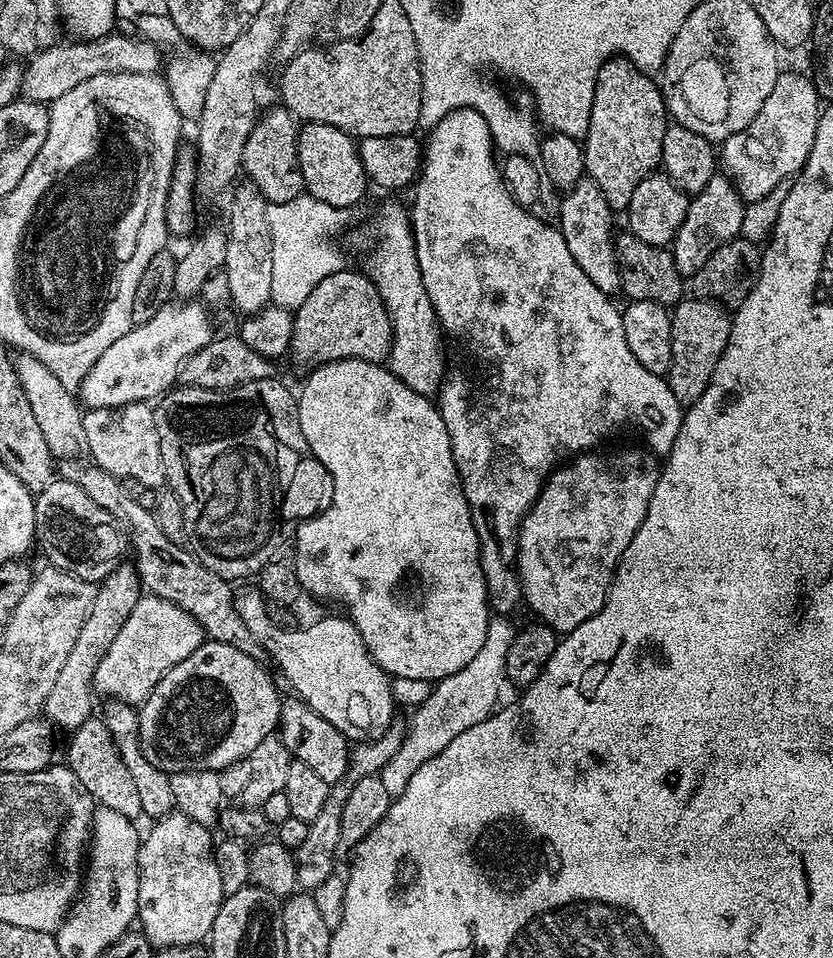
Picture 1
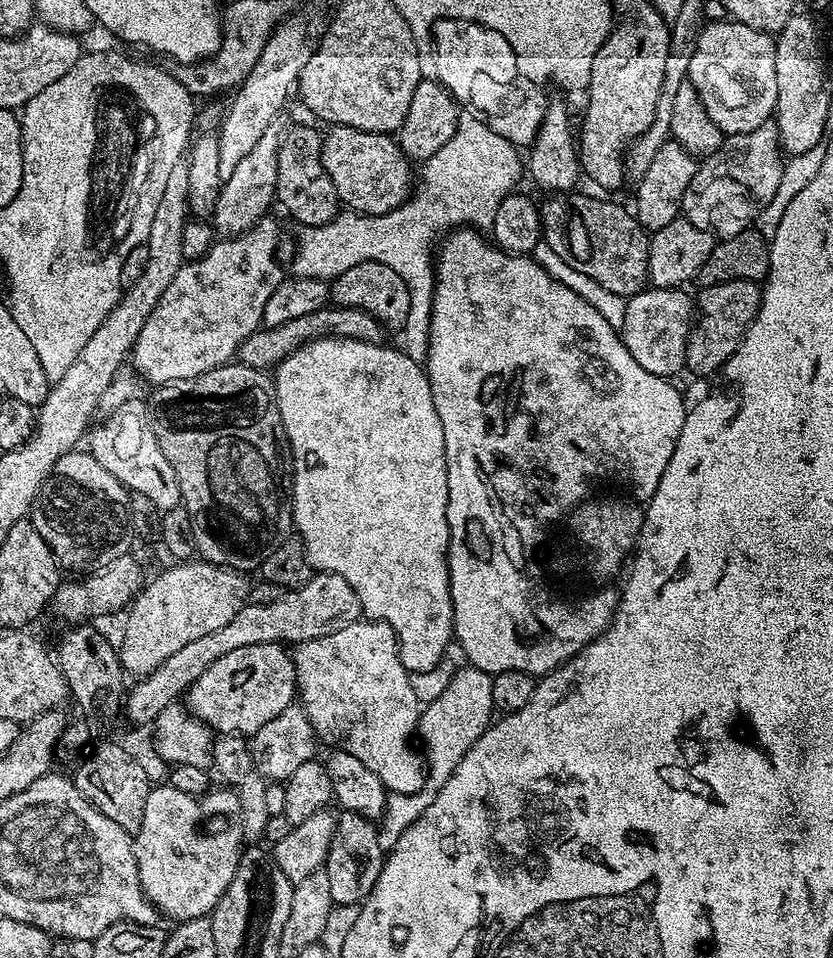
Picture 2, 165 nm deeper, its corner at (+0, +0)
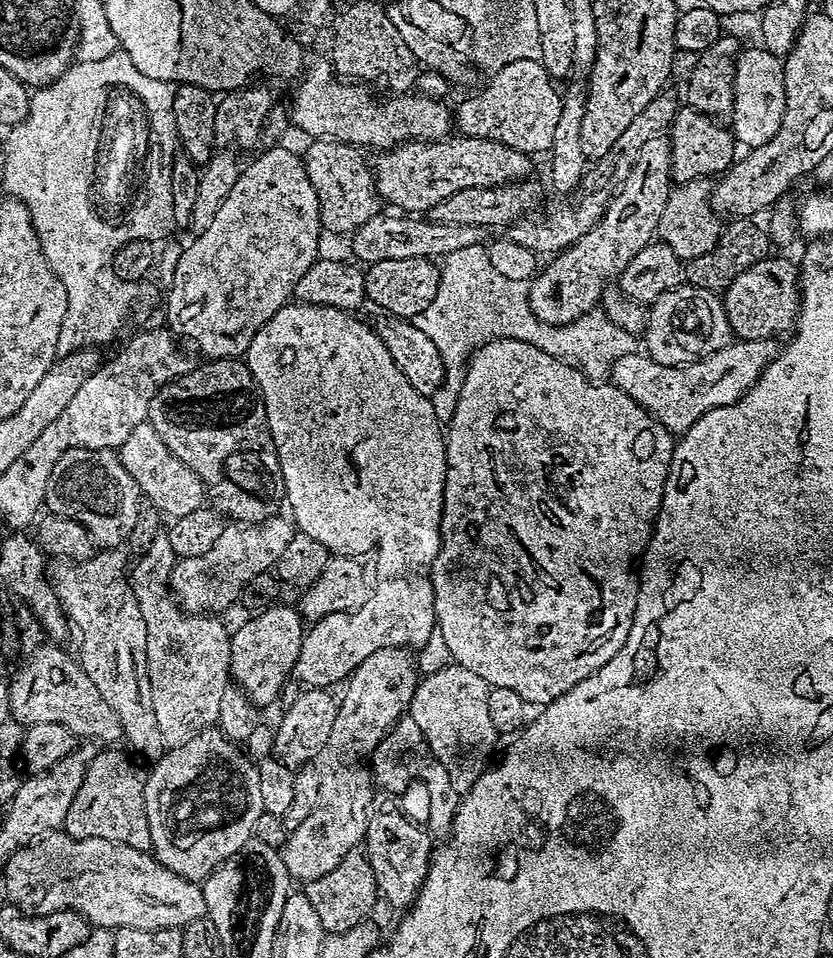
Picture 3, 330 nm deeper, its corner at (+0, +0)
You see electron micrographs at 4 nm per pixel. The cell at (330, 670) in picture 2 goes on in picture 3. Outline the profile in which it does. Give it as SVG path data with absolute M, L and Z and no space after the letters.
M409 714L400 717L400 721L393 726L384 740L376 747L370 757L370 767L377 785L385 788L385 793L404 792L408 783L413 780L416 784L425 784L424 792L428 795L428 813L425 814L423 823L427 831L432 834L447 833L452 826L452 819L456 816L458 795L451 788L450 774L446 766L434 756L427 746L427 740L423 738L422 731L418 728L414 718Z

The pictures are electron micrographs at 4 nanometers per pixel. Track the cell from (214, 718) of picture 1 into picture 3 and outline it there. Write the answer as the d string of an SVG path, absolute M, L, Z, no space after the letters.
M273 606L265 612L255 613L237 632L231 633L232 657L229 673L235 687L239 688L253 704L272 704L280 696L284 683L296 671L298 654L306 631L305 621L295 607Z

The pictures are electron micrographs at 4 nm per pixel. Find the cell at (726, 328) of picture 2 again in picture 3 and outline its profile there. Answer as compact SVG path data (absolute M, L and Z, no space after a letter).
M784 254L776 255L758 262L750 270L740 274L731 287L722 294L726 318L732 327L732 335L737 341L780 338L783 332L791 333L795 329L796 318L800 315L800 274L797 265L791 264Z

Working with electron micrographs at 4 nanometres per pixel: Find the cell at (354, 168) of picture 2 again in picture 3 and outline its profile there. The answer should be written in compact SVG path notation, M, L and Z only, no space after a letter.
M457 135L456 140L453 138L445 138L439 142L429 142L427 140L409 140L406 144L397 144L395 148L389 148L381 151L380 156L374 160L374 187L376 189L377 197L385 205L393 204L393 209L399 210L404 214L427 214L434 206L438 206L438 202L446 202L446 198L450 198L450 194L458 194L460 190L470 190L471 188L498 188L509 182L524 182L529 179L528 176L532 172L533 157L527 152L519 152L510 146L502 146L502 142L494 142L490 138L478 138L477 136L461 136Z

